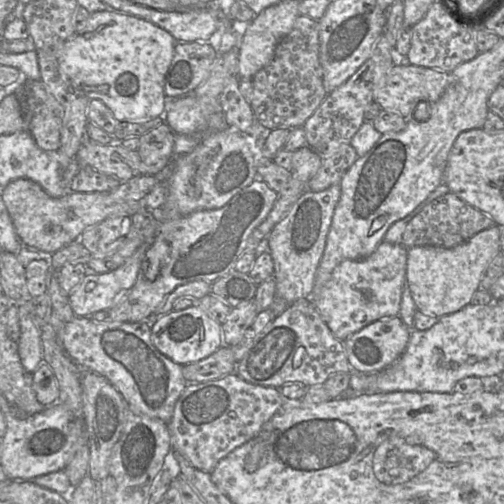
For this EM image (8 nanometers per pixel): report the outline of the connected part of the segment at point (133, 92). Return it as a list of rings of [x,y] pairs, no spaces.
[[[96,11],[90,13],[83,30],[63,44],[59,70],[75,91],[101,100],[118,121],[163,118],[164,80],[176,43],[167,30],[148,20],[121,11]]]

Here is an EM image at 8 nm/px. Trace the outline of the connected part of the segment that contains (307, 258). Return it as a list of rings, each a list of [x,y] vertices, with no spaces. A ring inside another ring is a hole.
[[[334,184],[318,192],[306,191],[267,236],[269,252],[274,262],[276,294],[289,304],[301,298],[307,299],[313,292],[316,270],[323,255],[333,213],[340,196],[340,184]]]

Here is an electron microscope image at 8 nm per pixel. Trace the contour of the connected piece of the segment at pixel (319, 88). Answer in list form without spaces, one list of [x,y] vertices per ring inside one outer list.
[[[300,14],[292,30],[278,43],[273,59],[252,77],[251,108],[259,123],[269,128],[302,127],[327,96],[319,61],[318,21]]]

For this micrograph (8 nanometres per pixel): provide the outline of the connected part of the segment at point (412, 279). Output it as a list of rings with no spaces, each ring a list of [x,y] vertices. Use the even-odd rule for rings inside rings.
[[[494,224],[452,248],[415,246],[408,249],[406,286],[418,311],[437,318],[459,311],[479,289],[491,259],[500,250],[500,226]]]

